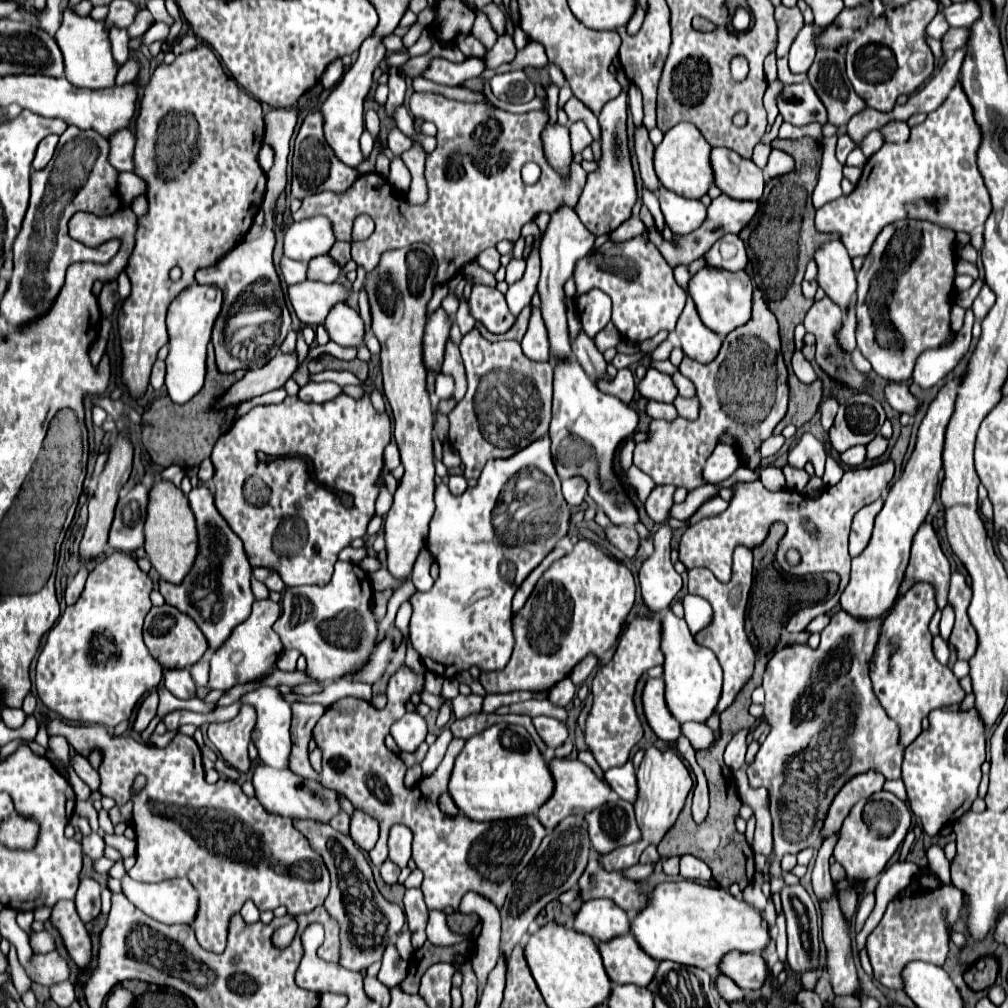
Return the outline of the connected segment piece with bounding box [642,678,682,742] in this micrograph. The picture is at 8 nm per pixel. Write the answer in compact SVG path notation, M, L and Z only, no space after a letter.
M648 678L642 700L644 700L644 712L648 718L648 724L660 740L674 742L676 738L682 736L680 722L672 718L672 712L668 710L664 702L664 680L662 678Z

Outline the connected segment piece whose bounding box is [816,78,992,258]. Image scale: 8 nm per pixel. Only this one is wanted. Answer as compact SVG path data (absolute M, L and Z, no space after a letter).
M958 78L940 108L930 112L922 124L912 128L910 140L902 144L884 144L874 156L868 158L864 174L854 192L850 196L840 196L824 204L816 212L816 230L822 234L840 234L840 242L846 246L850 258L854 258L866 256L880 230L886 224L908 218L908 210L910 218L924 218L956 232L972 232L974 228L984 226L988 214L992 212L992 202L976 166L976 150L980 148L980 138L982 134L976 118L972 116L972 104L968 102L968 96L964 96L964 88L960 86Z

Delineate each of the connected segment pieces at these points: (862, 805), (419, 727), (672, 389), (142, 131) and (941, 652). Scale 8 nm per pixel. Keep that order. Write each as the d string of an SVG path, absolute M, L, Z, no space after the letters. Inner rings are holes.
M880 790L872 794L868 800L860 800L850 810L850 814L842 824L840 842L834 848L834 858L844 866L848 878L870 880L884 870L886 862L902 844L910 824L912 824L912 814L908 810L908 804L896 798L892 792Z
M406 712L400 720L392 724L390 734L400 750L414 752L426 738L426 722L416 712Z
M648 368L644 380L638 382L638 392L644 398L656 402L674 402L674 398L678 396L678 388L674 386L672 376L656 368Z
M200 38L196 48L176 56L172 64L156 66L140 102L134 152L136 174L148 182L148 214L144 218L138 218L136 246L126 266L132 282L132 294L128 300L124 300L118 314L118 330L124 352L122 380L128 386L128 392L136 398L142 396L148 386L150 370L158 350L168 344L166 312L170 302L176 298L176 294L180 294L180 290L188 288L194 282L194 272L198 268L216 264L246 236L254 222L254 216L261 208L266 186L266 174L258 166L262 138L262 104L224 74L224 68L216 54ZM174 266L182 270L182 278L176 282L168 276Z
M934 636L932 647L936 660L940 664L948 664L948 658L950 658L950 646L948 646L948 642L941 636Z

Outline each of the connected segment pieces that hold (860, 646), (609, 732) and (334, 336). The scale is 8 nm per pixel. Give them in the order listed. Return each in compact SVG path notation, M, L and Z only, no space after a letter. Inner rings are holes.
M838 610L822 630L818 650L812 650L806 644L794 644L778 650L766 666L762 682L764 716L768 718L772 732L760 744L760 750L746 772L750 782L754 782L750 786L764 786L770 794L774 820L774 860L770 866L772 892L780 892L784 886L780 858L784 854L798 854L818 842L828 806L844 780L868 770L880 772L886 780L900 778L904 760L900 728L888 714L884 714L868 676L868 664L874 654L880 626L882 620L862 622L844 610ZM800 696L802 722L796 722L796 698ZM792 756L798 758L796 764L802 762L800 768L790 766L794 760Z
M636 616L628 624L616 648L614 658L604 668L600 668L594 676L594 682L592 682L594 704L586 718L584 740L604 772L610 768L624 766L630 760L632 748L644 736L642 722L636 712L634 694L636 694L636 686L642 674L646 674L652 666L664 664L664 652L660 650L660 626L662 622L658 618Z
M336 304L330 310L324 326L330 332L330 340L334 340L340 346L360 348L366 344L364 320L360 320L360 314L348 304Z

